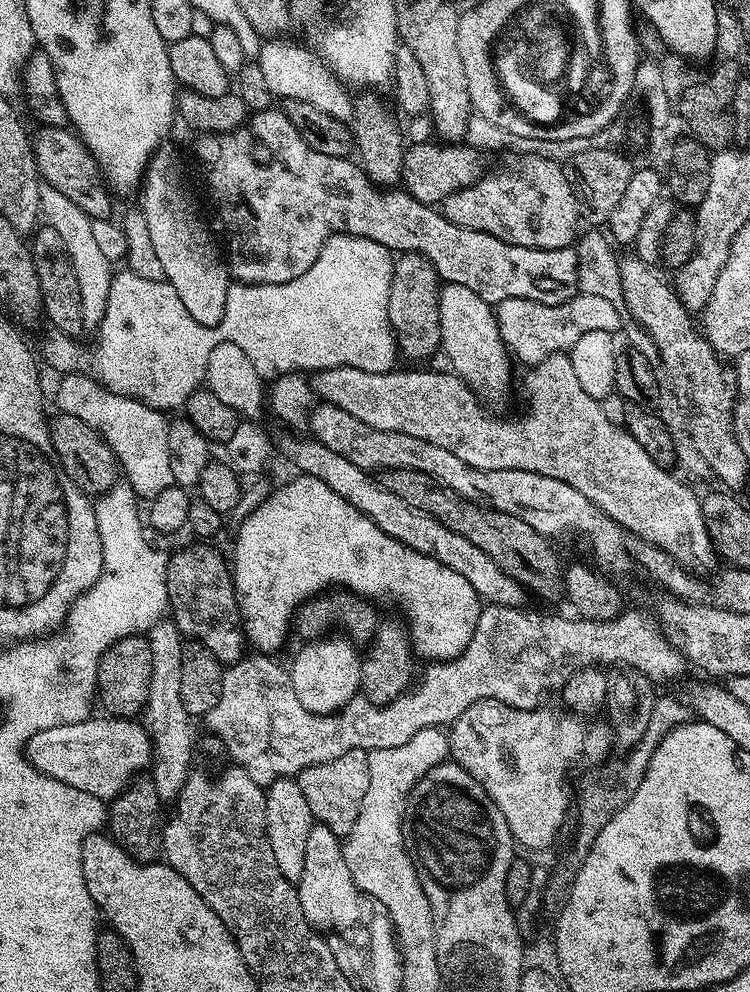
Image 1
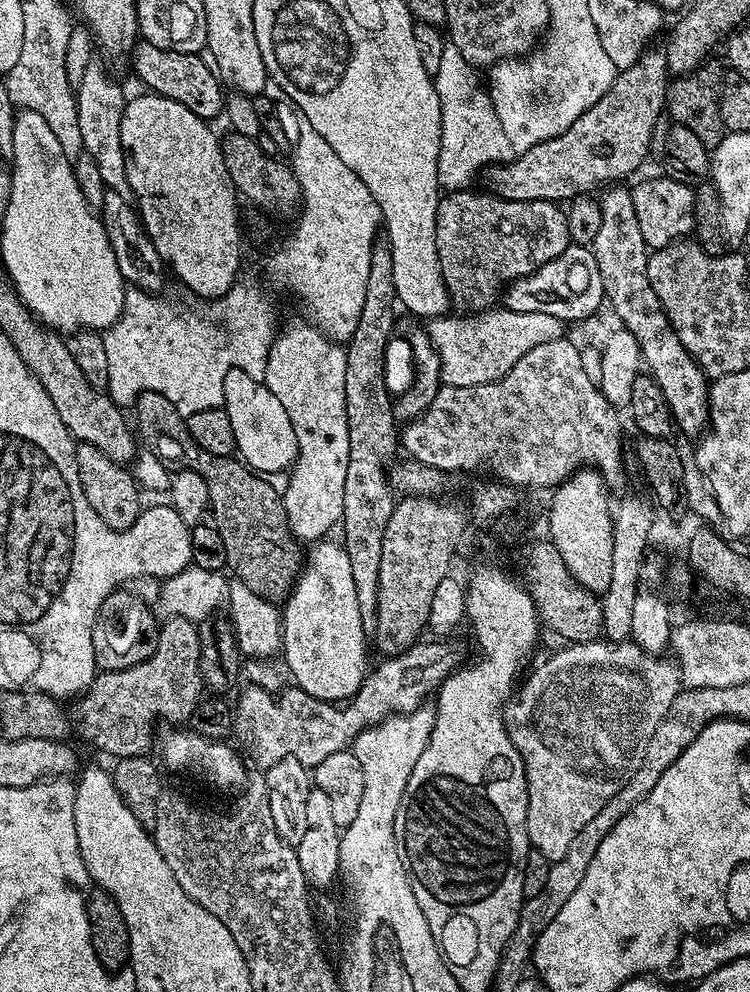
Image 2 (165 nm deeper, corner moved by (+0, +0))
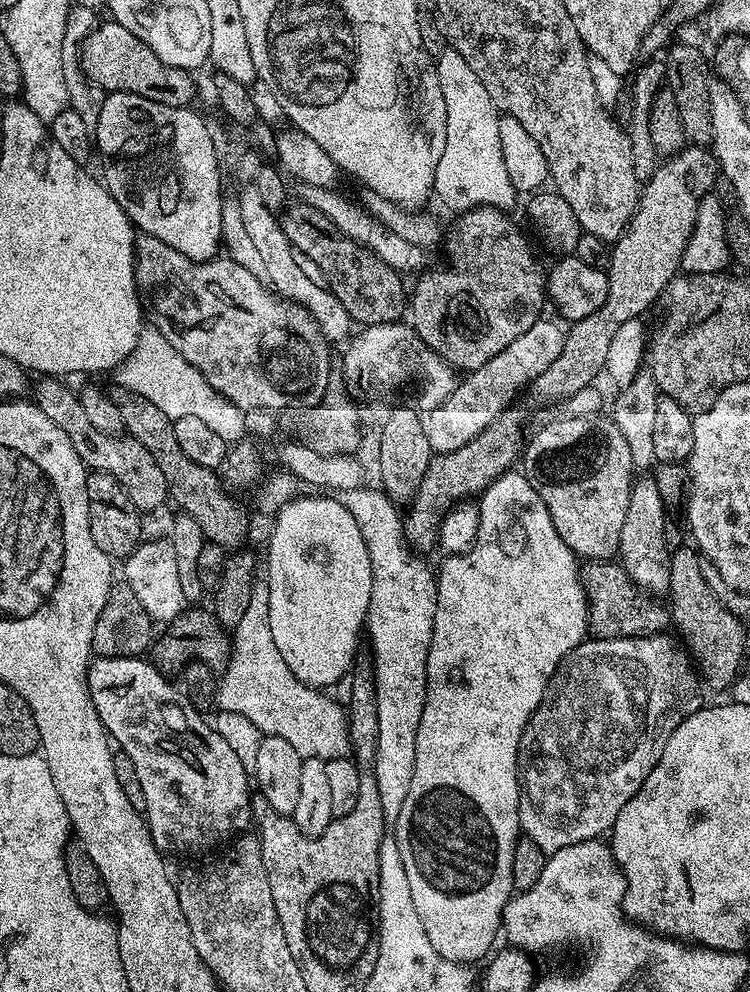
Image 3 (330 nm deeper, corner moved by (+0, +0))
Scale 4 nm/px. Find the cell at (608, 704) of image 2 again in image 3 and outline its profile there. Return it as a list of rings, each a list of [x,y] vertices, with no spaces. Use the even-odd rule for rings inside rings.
[[[661,634],[658,636],[639,636],[638,638],[618,638],[617,640],[597,640],[595,638],[585,639],[584,643],[579,644],[572,653],[560,661],[556,667],[556,672],[548,679],[548,689],[526,730],[520,739],[520,749],[516,755],[516,767],[520,773],[520,827],[523,835],[534,841],[546,854],[566,850],[566,846],[574,846],[578,842],[595,840],[603,837],[612,827],[612,823],[618,818],[622,806],[638,794],[642,782],[654,770],[658,758],[662,758],[662,750],[682,722],[690,718],[702,707],[700,700],[700,688],[702,680],[690,659],[689,653],[682,647],[681,641],[675,635]]]

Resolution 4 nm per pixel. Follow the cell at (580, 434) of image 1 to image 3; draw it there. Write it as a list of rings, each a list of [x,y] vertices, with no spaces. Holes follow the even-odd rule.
[[[537,320],[534,326],[530,326],[530,330],[526,330],[526,334],[522,334],[522,338],[514,338],[514,342],[506,346],[506,350],[494,354],[490,362],[465,375],[445,404],[423,413],[424,433],[433,453],[462,450],[466,442],[478,438],[478,434],[482,434],[515,401],[512,399],[523,388],[525,391],[538,378],[538,374],[542,374],[542,370],[546,370],[546,366],[550,366],[550,362],[558,358],[562,351],[564,333],[565,329],[559,328],[552,320]]]

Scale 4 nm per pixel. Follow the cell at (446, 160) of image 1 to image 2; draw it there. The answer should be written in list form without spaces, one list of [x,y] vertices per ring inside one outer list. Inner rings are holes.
[[[649,47],[634,62],[634,66],[617,71],[610,90],[602,98],[570,125],[565,133],[558,134],[548,141],[538,142],[525,152],[519,153],[508,163],[494,164],[487,169],[489,193],[501,196],[504,200],[551,200],[553,202],[571,202],[578,196],[591,193],[591,188],[624,182],[631,172],[636,172],[644,164],[648,150],[653,149],[652,135],[660,112],[665,111],[670,73],[664,48]]]

